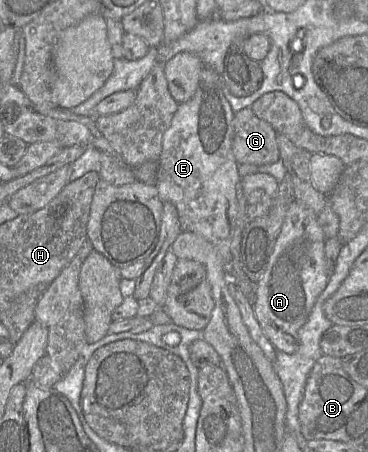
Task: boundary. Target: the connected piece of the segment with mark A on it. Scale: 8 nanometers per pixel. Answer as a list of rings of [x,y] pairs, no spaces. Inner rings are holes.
[[[294,200],[287,209],[266,270],[254,290],[255,316],[277,351],[293,354],[299,349],[299,330],[327,286],[325,241],[318,215]]]

